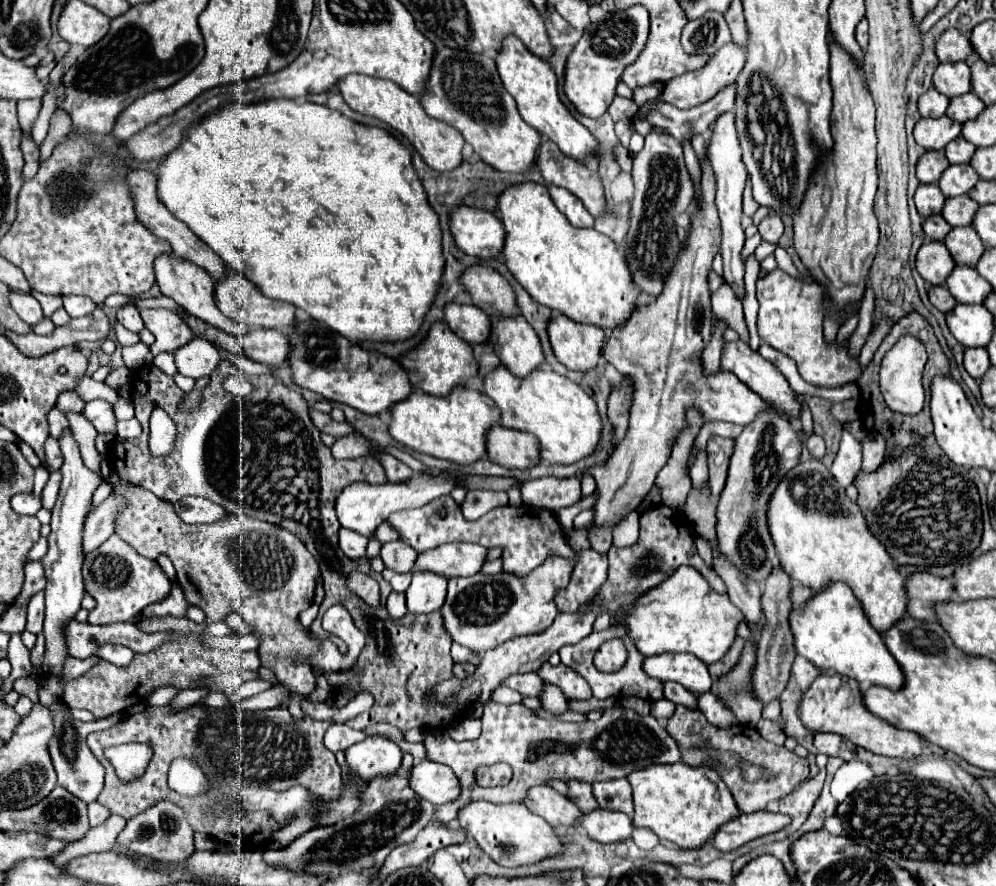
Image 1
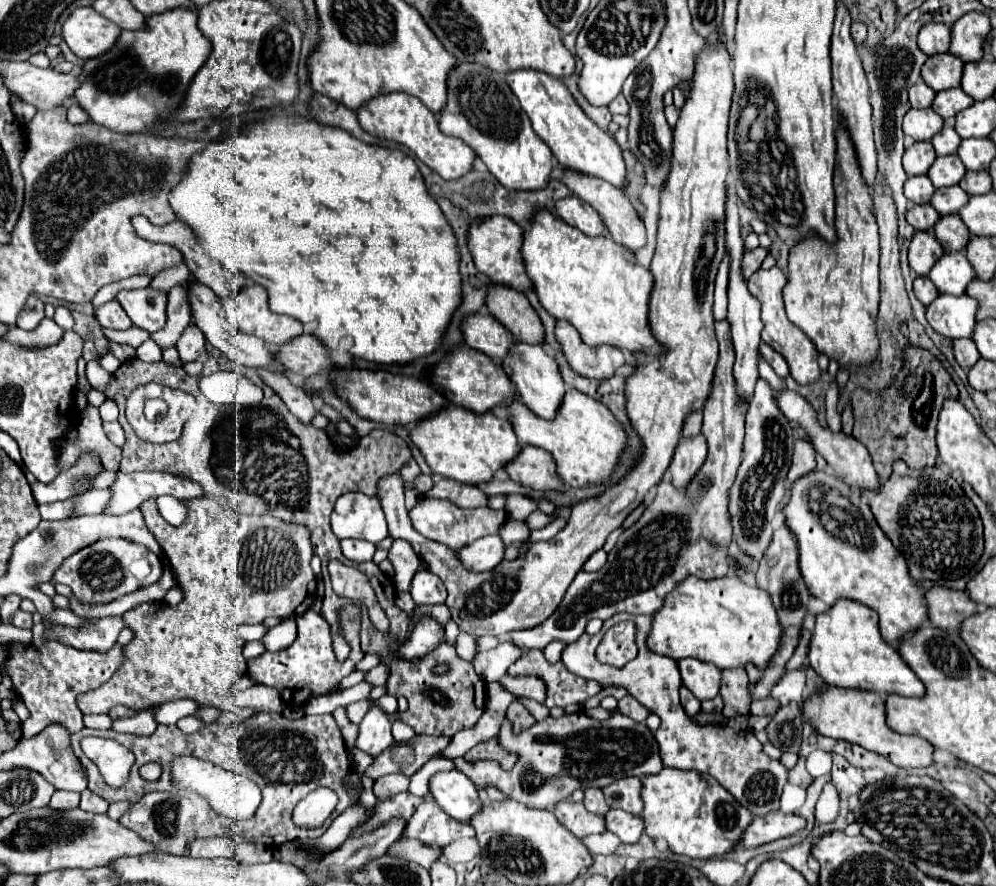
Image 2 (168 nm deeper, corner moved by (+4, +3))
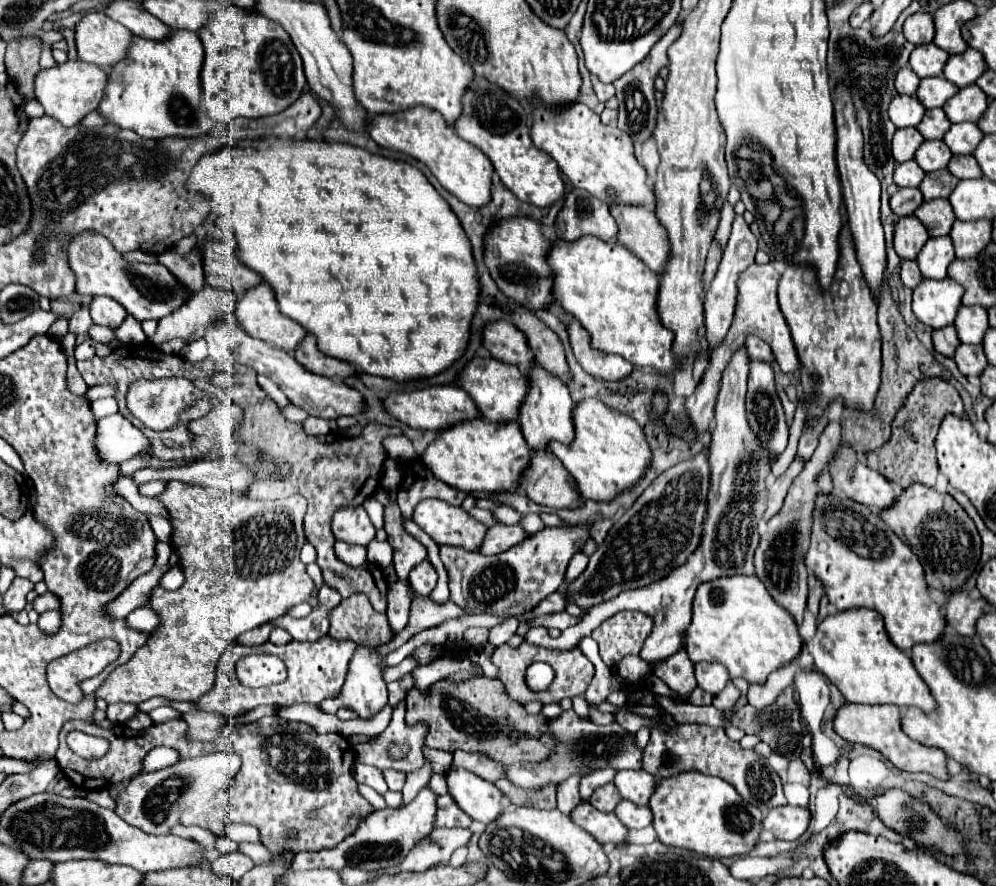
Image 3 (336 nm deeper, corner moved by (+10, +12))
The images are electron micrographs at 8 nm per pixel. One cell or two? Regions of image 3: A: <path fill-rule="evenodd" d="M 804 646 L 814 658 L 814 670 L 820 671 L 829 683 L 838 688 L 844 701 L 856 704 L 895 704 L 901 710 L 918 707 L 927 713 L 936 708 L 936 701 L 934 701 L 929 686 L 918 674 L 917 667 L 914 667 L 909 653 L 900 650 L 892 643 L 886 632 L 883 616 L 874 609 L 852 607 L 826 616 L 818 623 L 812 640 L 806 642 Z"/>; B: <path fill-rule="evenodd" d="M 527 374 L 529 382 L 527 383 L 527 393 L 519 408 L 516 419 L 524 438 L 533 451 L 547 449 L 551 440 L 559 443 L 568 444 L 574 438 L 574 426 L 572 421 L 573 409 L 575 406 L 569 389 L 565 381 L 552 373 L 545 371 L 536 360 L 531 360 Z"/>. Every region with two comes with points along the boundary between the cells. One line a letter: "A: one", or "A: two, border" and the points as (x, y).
A: one
B: one

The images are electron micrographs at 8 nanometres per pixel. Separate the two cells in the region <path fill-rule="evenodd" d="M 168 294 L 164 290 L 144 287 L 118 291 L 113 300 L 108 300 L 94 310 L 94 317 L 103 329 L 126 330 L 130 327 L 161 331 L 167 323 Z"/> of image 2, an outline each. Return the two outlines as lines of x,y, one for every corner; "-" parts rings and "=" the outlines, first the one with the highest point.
144,287
118,291
115,297
133,326
150,329
150,333
161,331
167,323
168,294
164,290
=
116,299
108,300
104,305
97,306
94,310
94,317
103,329
126,330
133,327
128,314
124,312

